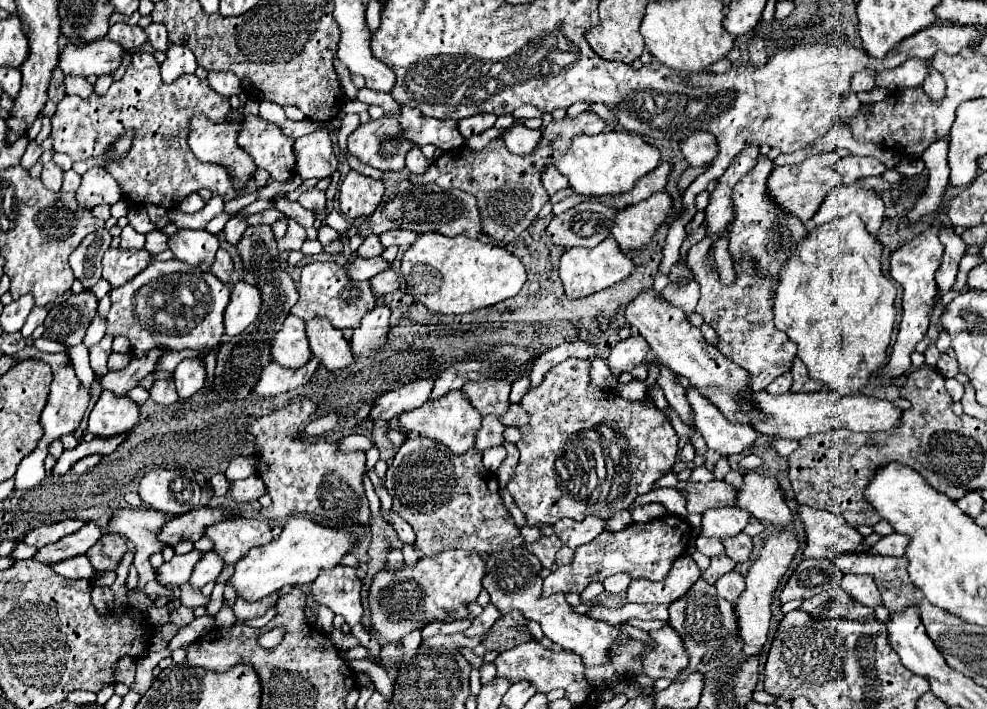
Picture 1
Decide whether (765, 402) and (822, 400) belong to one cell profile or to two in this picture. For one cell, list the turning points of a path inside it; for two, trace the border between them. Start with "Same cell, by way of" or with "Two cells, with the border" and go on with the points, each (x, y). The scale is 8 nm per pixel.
Same cell, by way of (798, 412)

